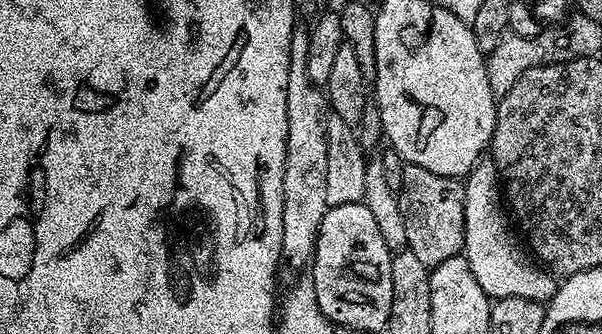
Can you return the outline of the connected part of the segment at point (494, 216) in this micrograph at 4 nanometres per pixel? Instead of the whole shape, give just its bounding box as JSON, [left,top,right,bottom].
[463,158,558,304]

